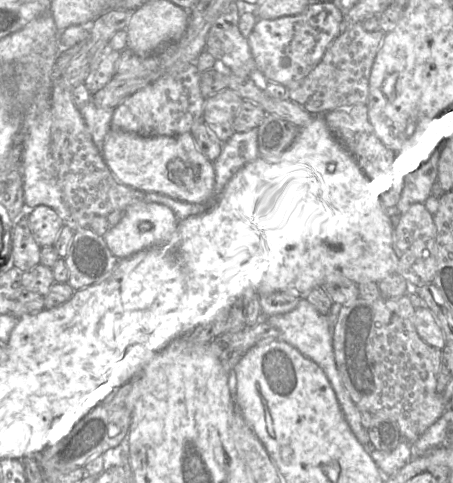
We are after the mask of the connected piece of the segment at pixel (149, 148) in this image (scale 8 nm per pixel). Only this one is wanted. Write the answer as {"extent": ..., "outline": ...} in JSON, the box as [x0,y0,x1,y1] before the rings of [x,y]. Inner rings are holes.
{"extent":[102,128,218,205],"outline":[[[112,128],[105,138],[102,156],[114,177],[132,189],[164,194],[195,205],[212,205],[218,198],[216,168],[199,150],[191,133],[176,136],[142,136]]]}

